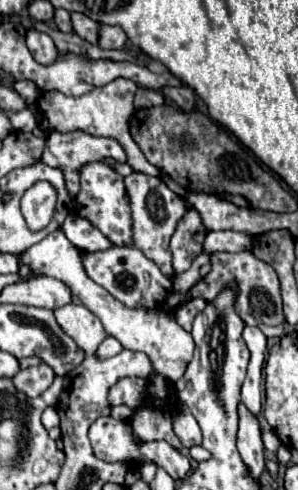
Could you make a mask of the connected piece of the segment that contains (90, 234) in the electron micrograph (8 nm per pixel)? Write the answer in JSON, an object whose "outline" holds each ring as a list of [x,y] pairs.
{"outline":[[[69,215],[61,229],[65,229],[65,235],[73,245],[77,245],[79,249],[83,249],[87,253],[107,251],[107,249],[115,247],[99,229],[95,229],[93,225],[89,225],[89,221],[85,221],[77,215]]]}

